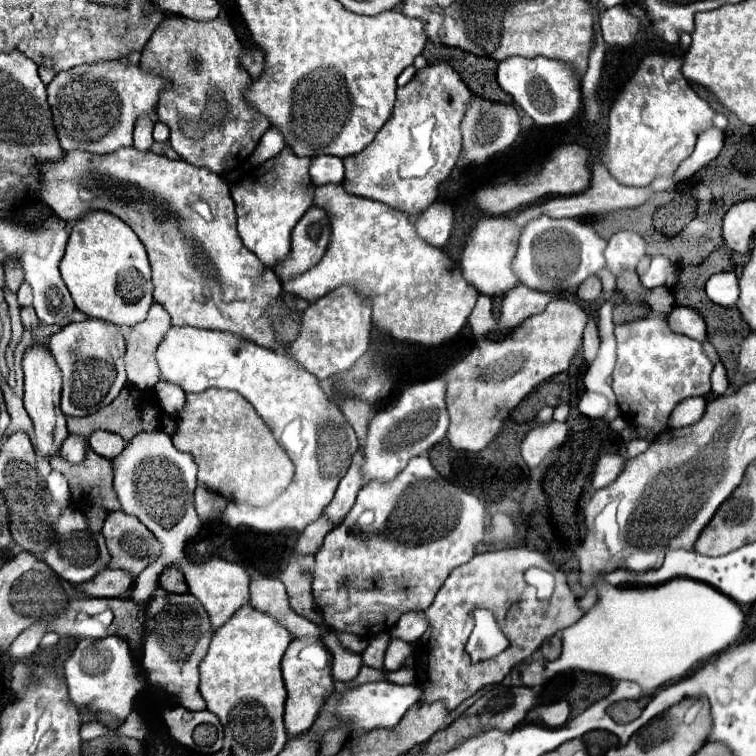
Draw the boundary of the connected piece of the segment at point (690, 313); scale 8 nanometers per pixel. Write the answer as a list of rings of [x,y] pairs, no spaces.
[[[675,306],[673,312],[665,316],[665,320],[675,332],[681,332],[699,342],[707,342],[707,326],[697,310],[687,306]]]

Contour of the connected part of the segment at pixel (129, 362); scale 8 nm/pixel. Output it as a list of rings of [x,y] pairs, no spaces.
[[[153,302],[147,318],[127,332],[125,368],[129,382],[137,388],[153,388],[159,382],[155,350],[171,326],[171,316],[159,302]]]

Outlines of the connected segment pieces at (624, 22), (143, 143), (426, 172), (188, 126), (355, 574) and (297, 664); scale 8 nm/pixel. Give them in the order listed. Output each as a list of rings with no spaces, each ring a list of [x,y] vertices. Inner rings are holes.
[[[613,6],[601,16],[601,32],[609,46],[631,46],[633,32],[637,32],[637,20],[625,12],[625,6]]]
[[[145,118],[145,120],[139,120],[137,122],[137,128],[135,128],[135,148],[141,150],[141,152],[147,152],[151,146],[153,146],[153,120],[151,118]]]
[[[449,62],[429,64],[423,70],[419,70],[407,86],[397,88],[397,102],[395,102],[393,116],[377,132],[369,148],[365,148],[365,152],[359,152],[357,156],[347,156],[343,160],[345,162],[345,180],[343,180],[345,188],[349,188],[349,192],[353,192],[355,196],[379,200],[407,214],[423,212],[429,204],[435,202],[435,198],[439,196],[439,186],[451,176],[455,168],[455,162],[461,152],[459,124],[469,108],[471,98],[473,98],[471,90],[463,82],[461,74]]]
[[[167,16],[141,52],[141,68],[149,68],[149,72],[165,72],[165,76],[169,76],[173,84],[173,88],[161,94],[157,106],[159,120],[169,124],[171,128],[169,140],[173,150],[189,164],[209,168],[215,174],[223,174],[223,170],[227,168],[235,170],[237,166],[247,162],[249,154],[253,154],[253,150],[257,148],[261,136],[271,128],[269,120],[253,110],[253,106],[249,106],[245,100],[245,88],[249,86],[251,76],[241,66],[239,54],[241,44],[225,16],[209,22],[197,22],[183,16]]]
[[[415,456],[389,484],[365,484],[347,518],[335,526],[319,552],[313,568],[313,598],[327,628],[349,632],[363,640],[389,632],[401,614],[427,610],[447,576],[475,556],[475,546],[485,536],[485,508],[479,498],[441,478],[427,456]]]
[[[295,638],[293,644],[289,644],[281,666],[283,666],[283,680],[285,680],[285,686],[287,686],[287,692],[289,692],[289,700],[287,700],[287,706],[285,706],[285,726],[287,726],[289,736],[293,738],[293,736],[305,734],[313,726],[313,722],[319,714],[319,708],[333,694],[331,652],[321,640]],[[303,648],[305,648],[305,660],[299,658]]]

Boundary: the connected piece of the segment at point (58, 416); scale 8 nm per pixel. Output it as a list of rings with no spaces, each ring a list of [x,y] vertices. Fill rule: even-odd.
[[[33,346],[23,356],[23,370],[25,370],[25,410],[35,424],[35,452],[37,456],[51,458],[59,452],[63,440],[69,436],[67,430],[67,416],[59,408],[61,400],[61,372],[53,358],[49,356],[47,348]]]

